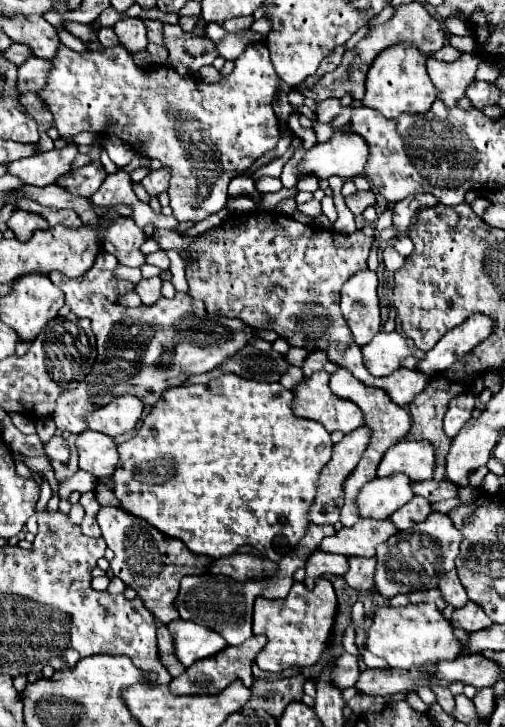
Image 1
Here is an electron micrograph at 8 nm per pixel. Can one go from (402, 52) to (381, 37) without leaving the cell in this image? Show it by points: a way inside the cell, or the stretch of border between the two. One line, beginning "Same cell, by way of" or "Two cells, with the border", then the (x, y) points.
Two cells, with the border (362, 100), (365, 94), (367, 73), (381, 51), (397, 43), (413, 42), (419, 46), (421, 51), (430, 56)

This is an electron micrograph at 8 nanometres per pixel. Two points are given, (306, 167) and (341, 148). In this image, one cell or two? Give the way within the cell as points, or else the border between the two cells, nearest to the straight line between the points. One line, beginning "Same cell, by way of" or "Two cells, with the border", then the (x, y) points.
Same cell, by way of (325, 159)

